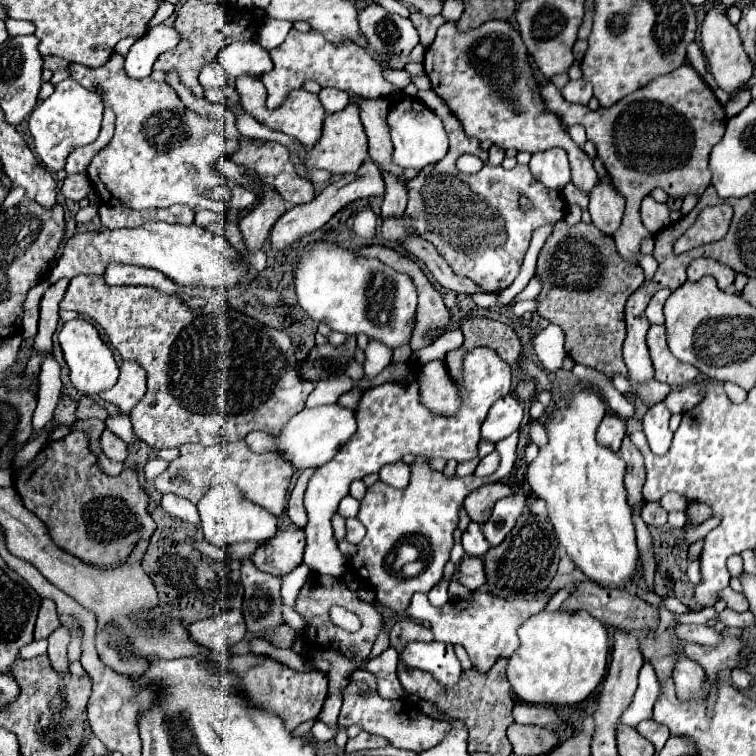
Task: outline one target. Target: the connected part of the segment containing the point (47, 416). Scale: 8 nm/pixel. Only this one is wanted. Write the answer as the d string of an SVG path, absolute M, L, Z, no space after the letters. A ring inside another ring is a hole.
M47 354L41 364L39 374L39 402L33 414L33 428L41 430L53 418L53 412L59 404L61 394L61 380L59 380L59 366L53 354Z

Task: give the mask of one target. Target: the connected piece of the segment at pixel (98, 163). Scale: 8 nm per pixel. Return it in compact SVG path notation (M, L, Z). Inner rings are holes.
M113 54L111 60L97 70L71 64L71 78L89 90L95 90L93 84L99 84L105 92L105 102L117 116L113 140L91 160L89 166L89 180L99 192L103 204L129 206L133 210L187 204L195 212L213 210L219 214L231 208L249 210L253 206L255 198L245 188L231 190L233 198L227 206L203 196L205 190L225 182L217 172L215 162L231 158L239 148L239 142L227 140L217 130L217 122L209 116L201 116L193 110L185 116L187 108L169 84L157 84L151 78L133 80L125 76L123 56L119 54Z

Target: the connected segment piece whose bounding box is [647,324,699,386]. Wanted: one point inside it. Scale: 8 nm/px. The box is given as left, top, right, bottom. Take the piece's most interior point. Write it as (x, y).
(668, 369)

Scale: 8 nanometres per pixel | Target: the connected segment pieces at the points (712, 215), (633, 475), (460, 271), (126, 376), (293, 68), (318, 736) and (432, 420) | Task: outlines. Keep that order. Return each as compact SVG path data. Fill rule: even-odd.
M715 204L703 208L695 224L675 242L673 252L683 254L689 248L721 240L721 236L725 236L725 232L729 230L731 216L733 216L733 208L729 204Z
M625 436L619 456L627 462L627 474L625 474L625 488L627 488L627 504L631 510L641 510L645 500L641 496L641 488L645 484L645 466L641 460L641 454L637 448L633 448L629 436Z
M419 90L417 96L443 120L451 146L443 160L425 166L407 182L409 204L403 216L383 218L381 234L387 242L403 242L405 236L415 234L431 242L457 276L471 278L487 292L505 290L519 274L533 230L559 222L565 216L565 200L557 190L549 190L537 182L527 164L517 164L513 170L487 164L487 150L463 132L461 122L445 108L445 102L433 90ZM461 154L475 154L485 166L477 174L463 174L455 166ZM521 192L531 202L527 212L519 206Z
M127 360L121 364L117 384L109 390L103 390L99 396L105 402L113 402L121 412L129 414L129 408L133 408L133 404L137 404L137 400L141 400L145 394L145 376L145 370L135 360Z
M291 28L285 42L271 52L271 60L275 68L261 78L261 82L267 88L269 108L277 108L287 98L287 94L295 88L301 88L305 80L315 80L321 86L333 86L333 88L351 92L355 96L389 96L395 88L383 78L381 66L371 58L371 54L365 48L353 42L333 46L325 42L325 38L319 32L313 32L313 30L303 34Z
M321 720L313 726L313 730L311 730L311 736L317 740L317 742L327 742L327 740L331 740L331 738L335 738L337 736L337 726L327 726L327 724L323 724Z
M473 348L465 352L461 378L451 378L461 396L461 406L453 416L433 414L421 404L419 378L421 370L411 370L403 382L385 382L381 386L363 390L355 408L357 432L347 444L339 448L333 460L313 472L305 492L305 510L309 516L309 522L305 526L305 564L311 570L339 578L347 570L347 558L339 552L337 540L333 538L331 516L337 512L339 502L349 494L349 484L353 480L373 474L389 462L401 460L407 452L415 456L457 462L473 460L477 456L477 442L481 438L479 428L489 408L499 398L513 392L511 366L505 364L491 348Z

